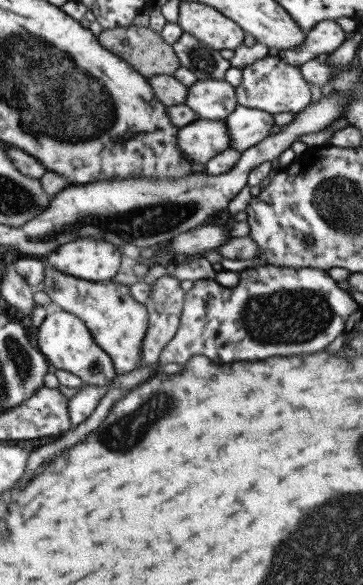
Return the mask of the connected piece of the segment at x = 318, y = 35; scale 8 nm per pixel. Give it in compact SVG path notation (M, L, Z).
M324 20L317 23L305 34L305 43L293 50L282 50L281 60L285 64L300 67L311 59L319 58L325 53L331 54L345 42L346 32L337 21Z

